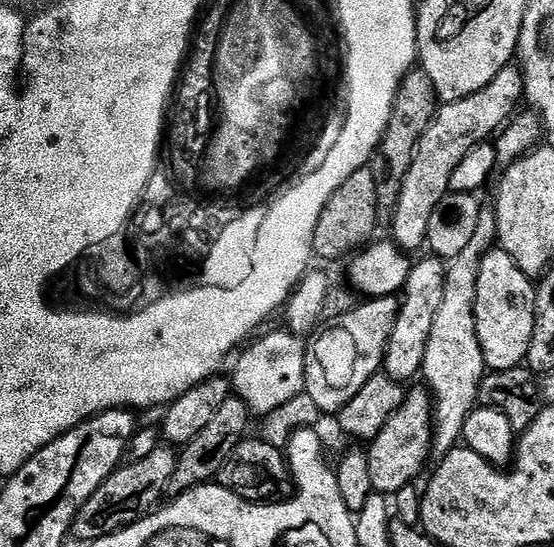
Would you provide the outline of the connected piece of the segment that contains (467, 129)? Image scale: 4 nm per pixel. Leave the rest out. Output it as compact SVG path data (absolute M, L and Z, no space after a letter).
M508 66L493 78L493 82L489 82L489 86L481 86L477 94L440 103L425 134L421 134L417 142L409 170L397 184L399 197L391 216L390 235L404 252L414 254L419 247L426 245L429 218L437 204L451 192L453 170L457 170L457 165L469 150L473 150L473 146L488 143L516 115L515 107L519 103L522 105L524 100L523 73L518 67Z

